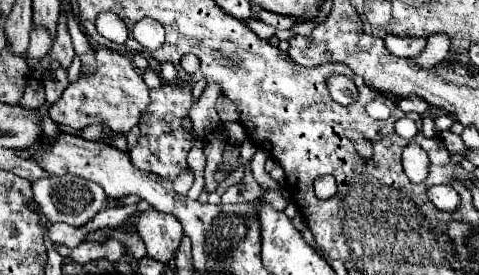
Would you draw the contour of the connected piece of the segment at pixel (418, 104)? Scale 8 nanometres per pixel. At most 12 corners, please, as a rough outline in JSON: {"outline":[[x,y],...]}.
{"outline":[[407,96],[397,102],[403,112],[427,116],[431,106],[419,96]]}

